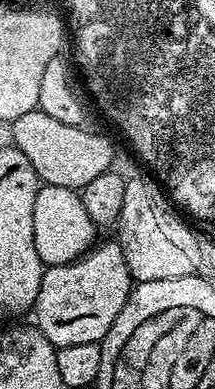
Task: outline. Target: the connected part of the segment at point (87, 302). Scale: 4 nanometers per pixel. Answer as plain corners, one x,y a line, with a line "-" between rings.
115,239
97,243
77,260
45,267
34,309
35,327
57,348
78,346
78,342
99,344
114,326
118,310
126,306
133,287
119,243

